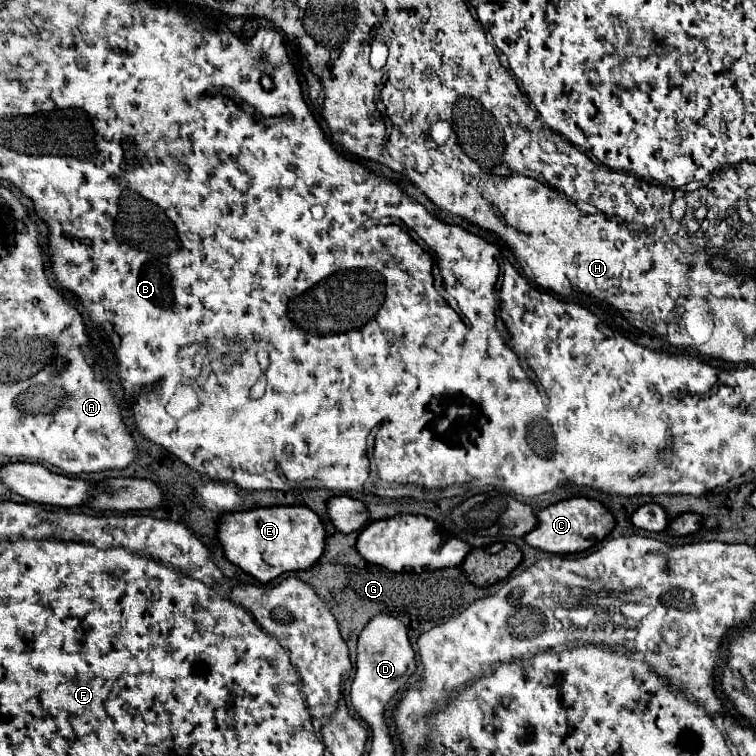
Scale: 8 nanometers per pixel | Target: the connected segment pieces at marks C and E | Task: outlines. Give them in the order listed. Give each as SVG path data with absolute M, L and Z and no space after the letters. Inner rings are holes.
M573 497L549 505L547 509L537 513L537 519L539 525L525 537L525 541L531 547L547 553L581 553L603 541L615 527L615 517L611 515L611 511L603 503L587 497Z
M303 505L263 507L221 517L219 541L231 563L261 583L271 583L287 571L311 569L325 553L325 525L321 517Z

